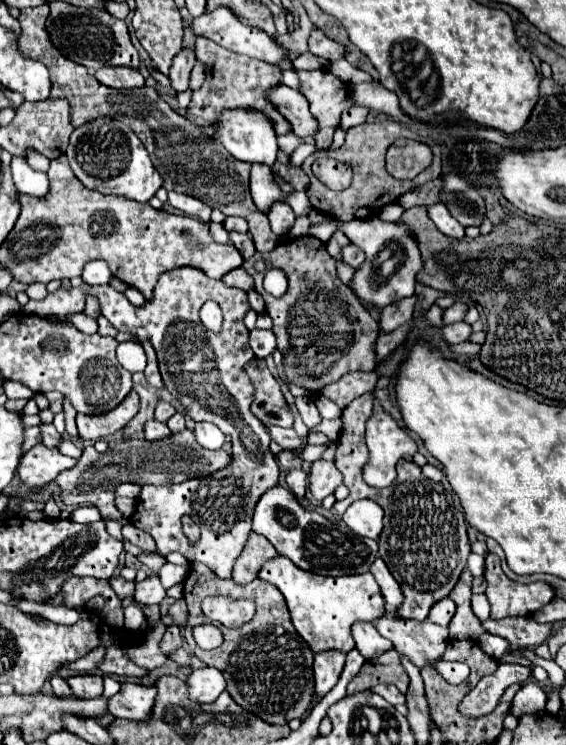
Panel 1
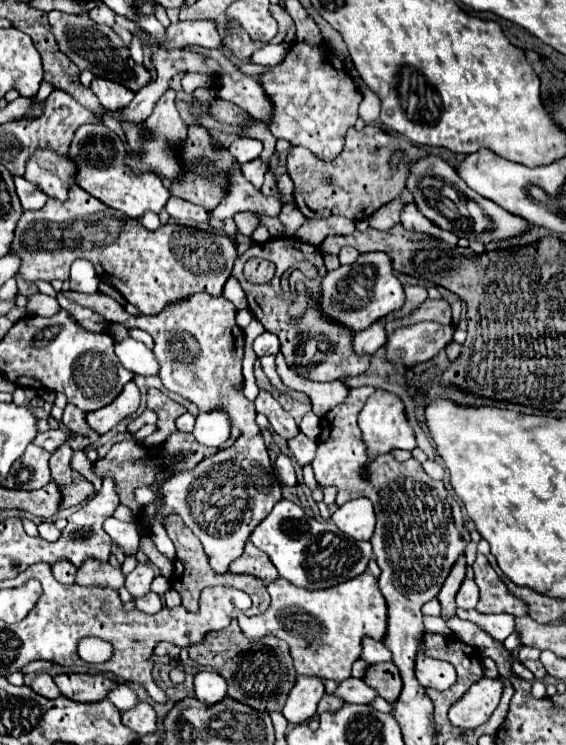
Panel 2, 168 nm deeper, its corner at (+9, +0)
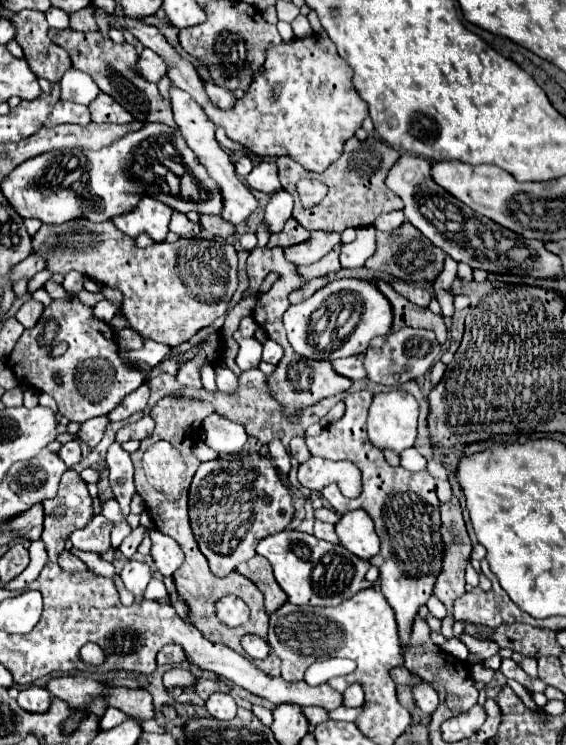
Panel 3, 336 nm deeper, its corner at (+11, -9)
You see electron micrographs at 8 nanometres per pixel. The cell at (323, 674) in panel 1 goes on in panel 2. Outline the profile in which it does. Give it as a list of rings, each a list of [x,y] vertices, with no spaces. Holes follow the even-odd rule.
[[[296,677],[294,687],[282,707],[282,715],[292,725],[302,725],[316,715],[316,705],[324,697],[324,683],[318,677]]]

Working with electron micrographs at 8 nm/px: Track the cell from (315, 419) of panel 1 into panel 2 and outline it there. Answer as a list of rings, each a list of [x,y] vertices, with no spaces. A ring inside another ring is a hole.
[[[308,413],[302,423],[300,423],[300,431],[308,437],[308,439],[316,439],[320,435],[320,417],[316,417],[314,413]]]

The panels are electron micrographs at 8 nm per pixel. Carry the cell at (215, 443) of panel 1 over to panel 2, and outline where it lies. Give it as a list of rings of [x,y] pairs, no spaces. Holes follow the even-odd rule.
[[[214,409],[208,413],[200,413],[194,427],[194,437],[198,443],[206,447],[220,447],[230,439],[230,417],[224,409]]]

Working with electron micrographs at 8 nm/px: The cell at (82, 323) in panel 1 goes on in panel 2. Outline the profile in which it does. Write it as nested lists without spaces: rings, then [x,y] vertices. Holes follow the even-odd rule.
[[[42,293],[30,295],[26,303],[26,313],[28,315],[42,315],[42,317],[52,317],[60,309],[56,297],[48,297]]]

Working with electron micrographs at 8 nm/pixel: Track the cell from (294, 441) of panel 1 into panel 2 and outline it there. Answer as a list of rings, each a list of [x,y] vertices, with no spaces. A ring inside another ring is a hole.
[[[300,433],[300,435],[294,437],[294,439],[290,439],[290,441],[288,441],[288,447],[290,447],[290,451],[294,453],[294,457],[298,459],[298,465],[300,465],[300,467],[312,463],[314,457],[316,457],[316,443],[310,441],[304,433]]]

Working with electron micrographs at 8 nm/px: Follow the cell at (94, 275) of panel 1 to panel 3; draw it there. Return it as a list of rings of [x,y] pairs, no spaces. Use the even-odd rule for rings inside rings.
[[[68,272],[64,276],[64,284],[62,284],[70,294],[78,294],[84,290],[84,276],[80,272]]]

